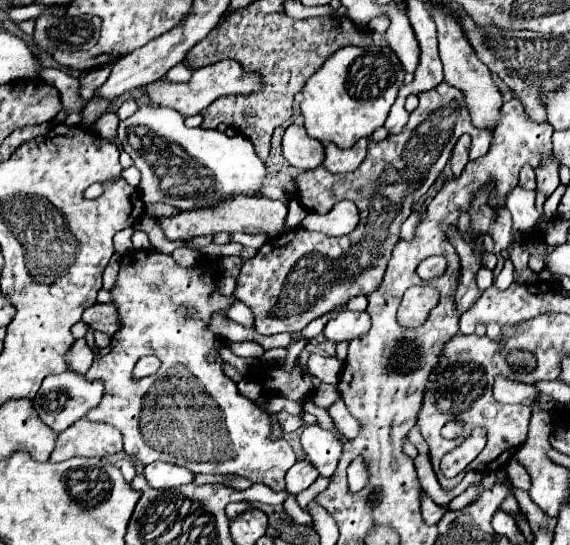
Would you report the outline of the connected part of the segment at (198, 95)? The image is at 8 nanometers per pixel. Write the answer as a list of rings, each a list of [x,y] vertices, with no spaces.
[[[222,60],[204,68],[194,70],[190,82],[186,84],[172,84],[172,82],[152,82],[146,86],[146,92],[150,96],[152,102],[160,104],[160,106],[168,106],[178,110],[182,116],[192,116],[204,110],[204,106],[208,106],[210,102],[214,102],[220,96],[228,96],[228,94],[252,94],[260,90],[260,74],[252,74],[250,70],[246,72],[238,62],[232,60]]]

